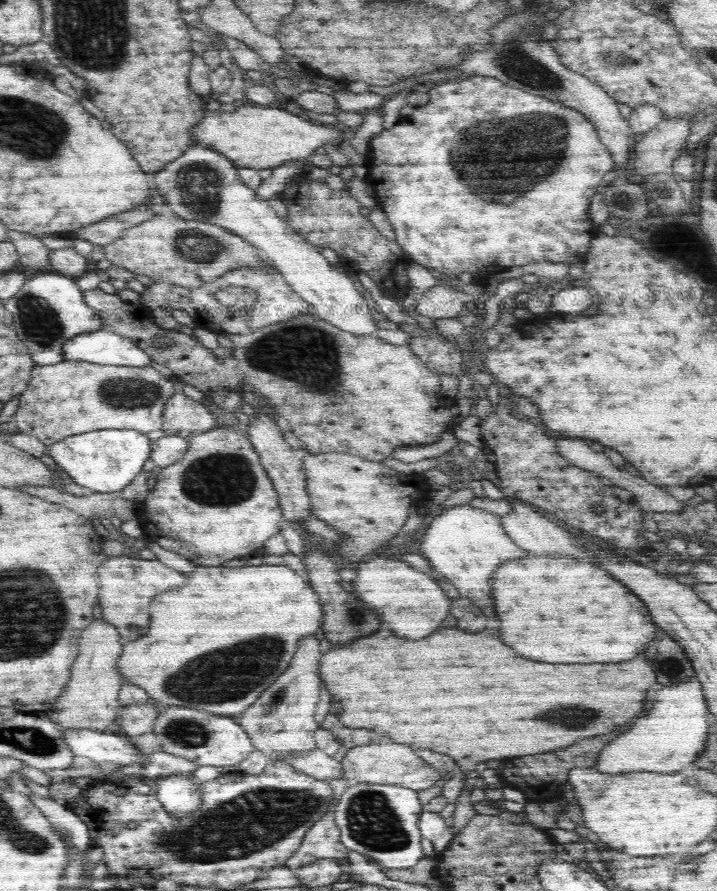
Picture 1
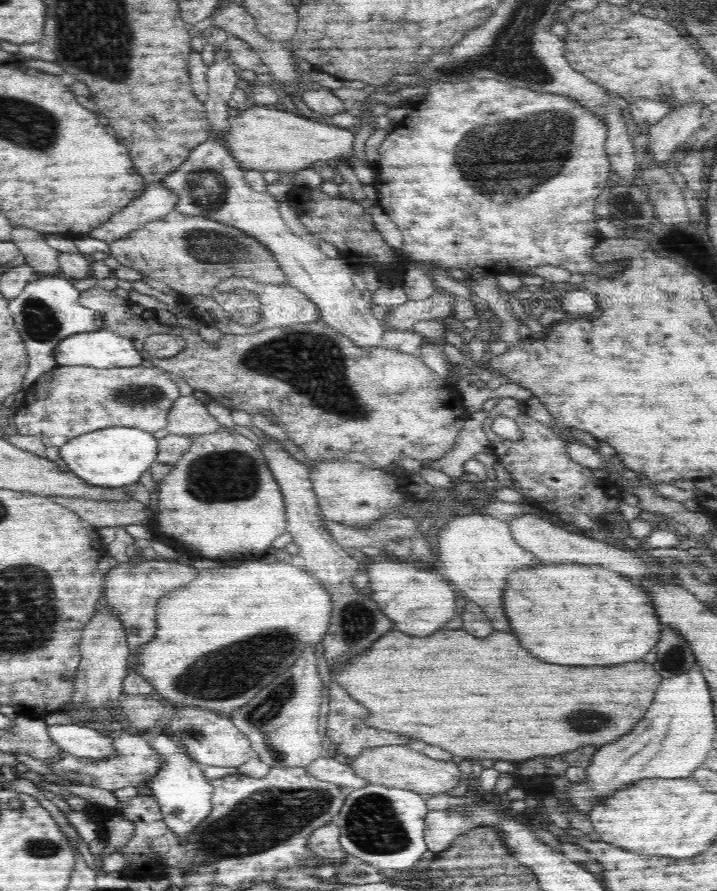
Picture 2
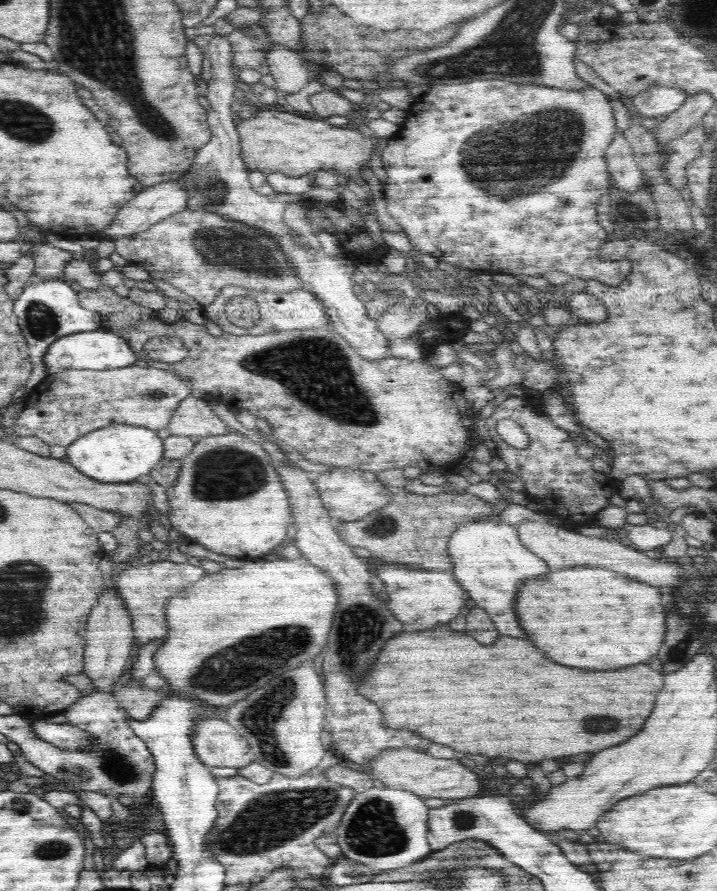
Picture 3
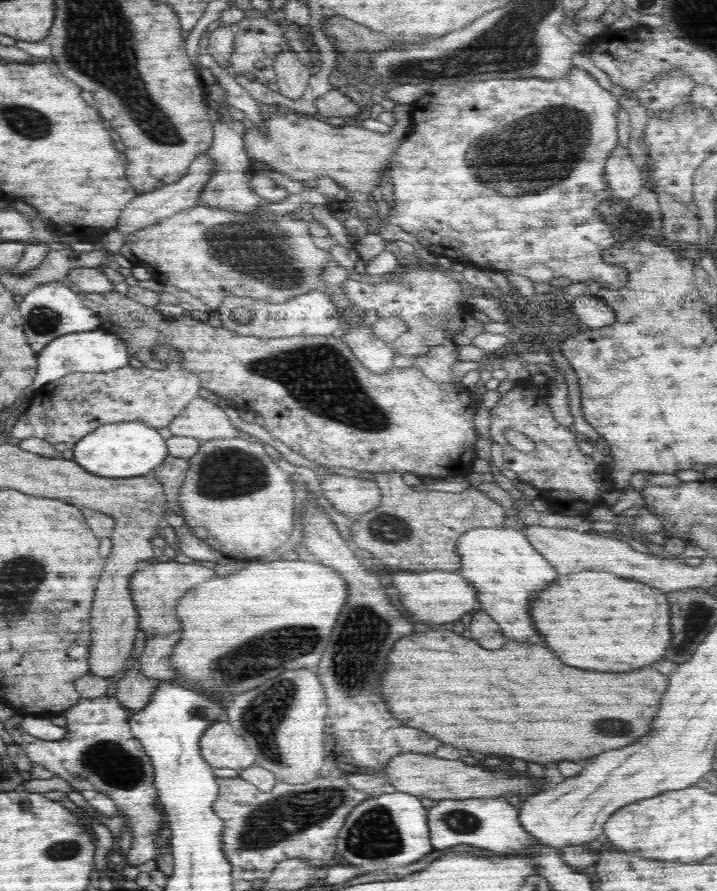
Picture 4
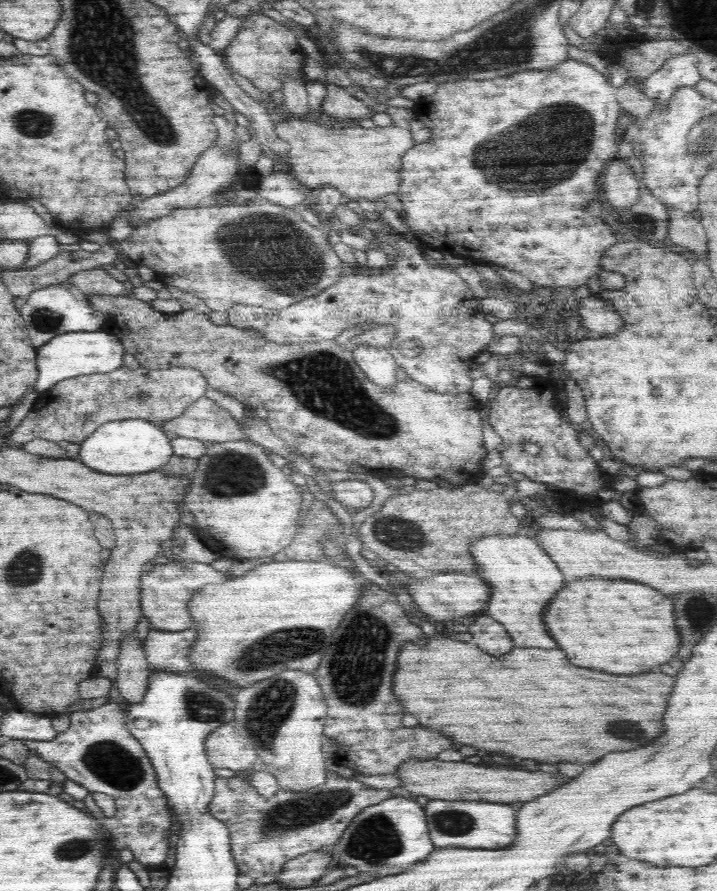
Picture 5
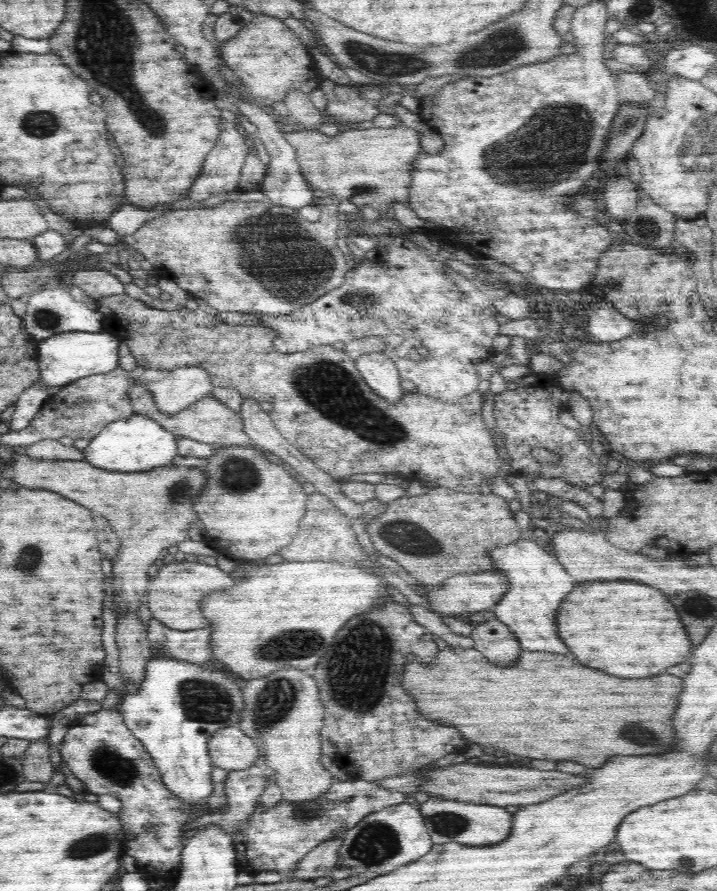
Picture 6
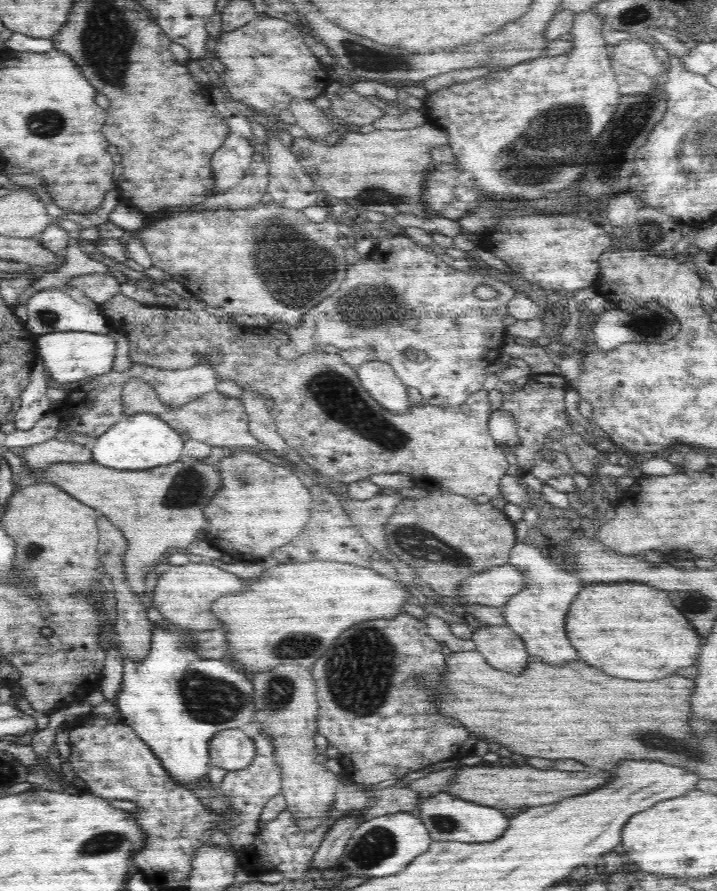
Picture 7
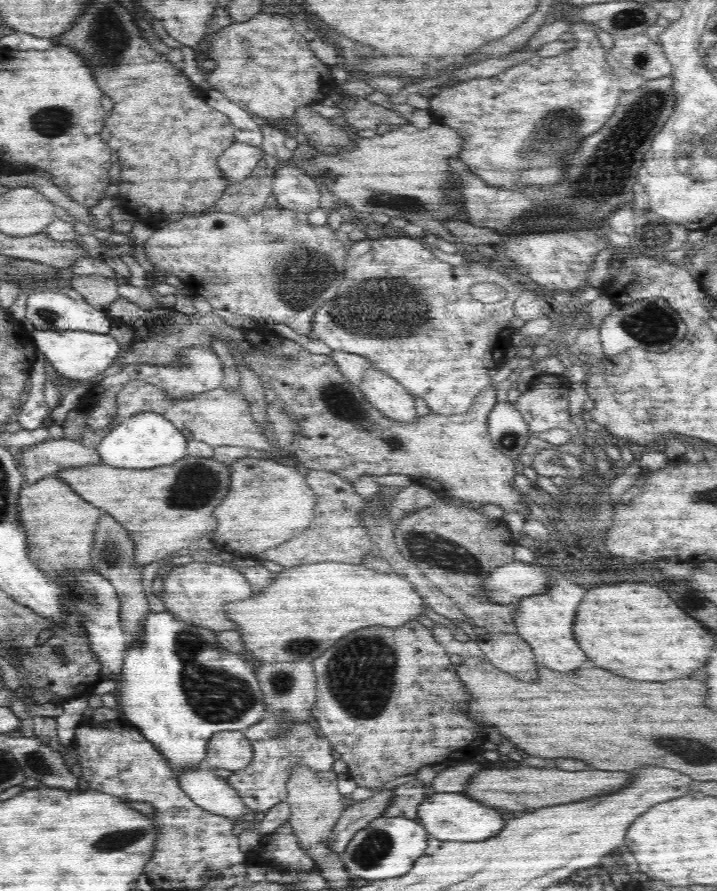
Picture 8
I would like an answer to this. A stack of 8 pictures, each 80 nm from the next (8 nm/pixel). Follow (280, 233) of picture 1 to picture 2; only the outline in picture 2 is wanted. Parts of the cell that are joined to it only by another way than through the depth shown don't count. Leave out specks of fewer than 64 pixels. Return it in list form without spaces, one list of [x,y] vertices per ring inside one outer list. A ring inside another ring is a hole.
[[[212,134],[208,140],[196,146],[188,160],[164,176],[162,183],[178,196],[176,210],[186,216],[204,216],[220,223],[236,227],[266,245],[276,257],[289,285],[303,292],[320,312],[320,320],[348,337],[354,345],[364,349],[383,346],[385,329],[371,312],[370,305],[356,290],[352,278],[357,273],[355,263],[344,257],[326,257],[317,241],[294,234],[284,223],[276,197],[252,190],[244,178],[245,170],[228,151],[220,135]]]

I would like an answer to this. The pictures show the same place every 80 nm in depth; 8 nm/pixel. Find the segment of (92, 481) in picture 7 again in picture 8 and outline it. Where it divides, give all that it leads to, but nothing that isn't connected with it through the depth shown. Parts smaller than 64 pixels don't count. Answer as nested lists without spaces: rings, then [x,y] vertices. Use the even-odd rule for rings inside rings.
[[[187,456],[188,458],[180,459],[170,466],[148,468],[148,470],[98,464],[80,468],[64,468],[56,472],[56,477],[64,479],[77,495],[84,498],[86,502],[94,504],[96,508],[102,508],[103,514],[110,514],[128,531],[136,548],[134,565],[144,568],[151,562],[158,562],[174,554],[189,551],[200,538],[205,535],[211,536],[218,528],[214,510],[230,492],[230,467],[213,458]]]

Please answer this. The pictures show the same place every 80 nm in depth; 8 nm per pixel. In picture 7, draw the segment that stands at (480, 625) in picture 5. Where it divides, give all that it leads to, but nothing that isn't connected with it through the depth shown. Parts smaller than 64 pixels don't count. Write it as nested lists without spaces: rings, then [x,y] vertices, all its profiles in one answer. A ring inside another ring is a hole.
[[[487,625],[473,631],[477,651],[498,670],[522,674],[528,664],[526,643],[510,626]]]

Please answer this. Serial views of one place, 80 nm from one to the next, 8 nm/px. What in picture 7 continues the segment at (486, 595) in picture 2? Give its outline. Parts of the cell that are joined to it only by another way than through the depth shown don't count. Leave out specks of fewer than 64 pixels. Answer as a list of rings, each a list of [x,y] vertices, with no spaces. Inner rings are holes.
[[[516,543],[510,554],[509,564],[524,573],[524,590],[514,594],[508,604],[504,604],[507,625],[526,643],[529,656],[535,656],[552,666],[564,666],[578,660],[576,648],[566,636],[566,614],[576,594],[582,590],[573,571],[561,569],[558,561],[544,556],[528,543]]]

